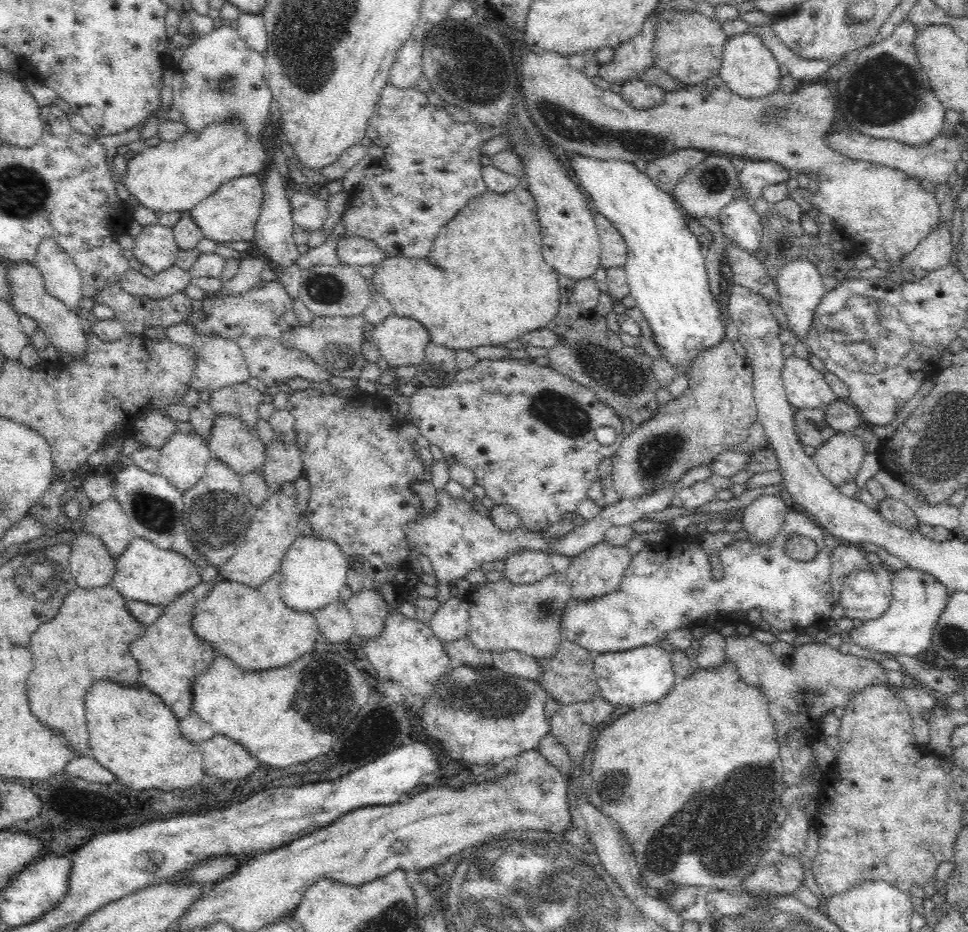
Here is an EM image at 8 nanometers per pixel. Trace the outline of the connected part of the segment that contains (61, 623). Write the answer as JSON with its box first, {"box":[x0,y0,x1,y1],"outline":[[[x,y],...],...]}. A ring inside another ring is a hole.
{"box":[28,584,147,756],"outline":[[[111,584],[89,589],[76,585],[64,597],[56,618],[44,622],[30,638],[34,670],[28,678],[28,698],[32,714],[40,723],[60,731],[77,756],[89,748],[84,696],[92,682],[106,678],[133,685],[140,677],[130,644],[145,633],[147,626],[126,609],[126,601]]]}

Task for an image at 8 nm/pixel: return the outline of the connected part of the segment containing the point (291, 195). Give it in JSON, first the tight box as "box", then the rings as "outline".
{"box":[287,190,328,232],"outline":[[[289,190],[287,198],[290,200],[294,222],[298,226],[308,232],[314,232],[326,224],[328,218],[326,200],[320,200],[318,195]]]}

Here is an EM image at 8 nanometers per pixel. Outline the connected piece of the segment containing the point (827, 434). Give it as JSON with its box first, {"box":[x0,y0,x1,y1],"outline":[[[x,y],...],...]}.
{"box":[794,408,835,449],"outline":[[[820,408],[795,409],[794,425],[800,442],[817,449],[828,438],[835,436],[835,431],[825,422],[825,412]]]}

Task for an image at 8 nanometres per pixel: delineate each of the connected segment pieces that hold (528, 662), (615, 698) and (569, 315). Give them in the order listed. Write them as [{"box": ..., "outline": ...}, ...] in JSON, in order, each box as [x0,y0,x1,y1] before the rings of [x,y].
[{"box":[491,650,542,681],"outline":[[[516,650],[491,652],[493,667],[505,674],[536,681],[542,675],[537,659]]]},{"box":[593,645,675,708],"outline":[[[644,645],[620,652],[605,652],[593,655],[594,673],[602,698],[615,708],[637,707],[656,702],[671,691],[675,685],[675,673],[670,653],[658,645]]]},{"box":[545,275,658,425],"outline":[[[564,275],[558,277],[561,294],[560,306],[555,319],[546,323],[558,340],[545,355],[550,368],[561,372],[577,384],[592,390],[596,397],[610,406],[622,418],[628,417],[634,425],[650,420],[658,410],[656,376],[652,372],[654,358],[640,345],[627,346],[618,334],[610,331],[606,319],[594,309],[585,309],[576,302],[574,289],[576,281]]]}]

